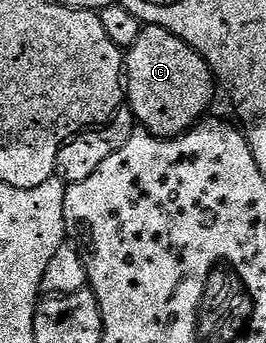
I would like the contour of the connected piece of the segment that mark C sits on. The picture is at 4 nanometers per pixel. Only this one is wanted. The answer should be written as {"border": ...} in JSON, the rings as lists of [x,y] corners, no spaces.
{"border":[[[156,25],[140,28],[137,35],[137,43],[133,43],[131,49],[125,53],[125,101],[131,107],[131,114],[135,116],[136,122],[146,132],[155,137],[179,137],[200,121],[204,120],[207,108],[211,100],[217,94],[217,82],[211,75],[211,69],[197,55],[195,49],[189,48],[177,35],[165,31]]]}

